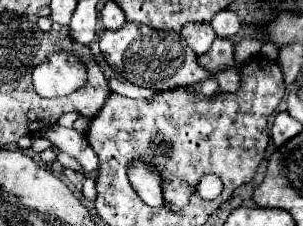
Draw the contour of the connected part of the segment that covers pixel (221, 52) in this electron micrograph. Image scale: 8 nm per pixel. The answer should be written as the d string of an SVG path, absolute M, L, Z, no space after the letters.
M216 38L212 48L198 56L198 64L204 70L218 70L220 66L232 66L234 64L234 44L224 38Z

